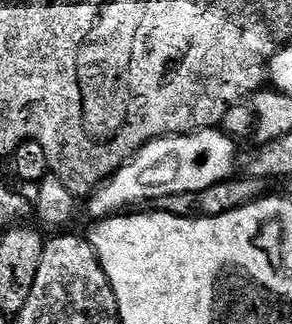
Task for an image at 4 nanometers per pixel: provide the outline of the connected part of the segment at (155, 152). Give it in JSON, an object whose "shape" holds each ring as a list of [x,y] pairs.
{"shape":[[[219,128],[153,140],[139,149],[130,162],[125,163],[90,195],[92,219],[102,220],[118,215],[128,208],[138,207],[135,206],[138,202],[155,204],[159,199],[169,196],[205,192],[205,188],[213,188],[219,182],[228,181],[237,170],[235,149],[235,139]]]}

